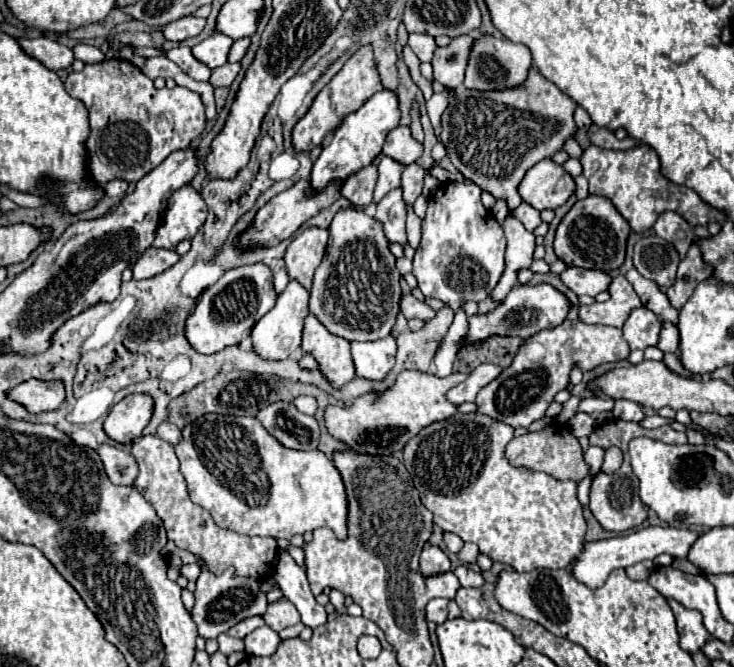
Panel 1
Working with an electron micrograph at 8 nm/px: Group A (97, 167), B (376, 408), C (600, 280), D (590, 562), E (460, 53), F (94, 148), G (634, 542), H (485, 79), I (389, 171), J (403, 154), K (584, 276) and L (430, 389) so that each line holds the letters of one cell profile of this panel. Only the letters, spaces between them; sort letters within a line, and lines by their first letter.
A F
B L
C K
D G
E
H
I
J

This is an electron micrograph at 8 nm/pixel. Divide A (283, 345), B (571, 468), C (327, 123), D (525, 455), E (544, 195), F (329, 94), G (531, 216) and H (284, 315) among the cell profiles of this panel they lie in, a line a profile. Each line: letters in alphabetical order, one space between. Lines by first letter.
A H
B D
C F
E
G

